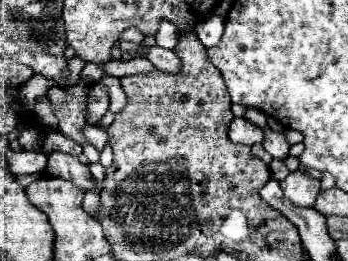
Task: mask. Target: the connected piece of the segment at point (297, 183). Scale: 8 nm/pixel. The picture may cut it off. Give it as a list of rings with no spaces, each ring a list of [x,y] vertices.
[[[294,171],[284,181],[280,181],[280,187],[284,197],[290,199],[296,207],[314,207],[320,193],[320,179],[310,177],[304,171]]]

